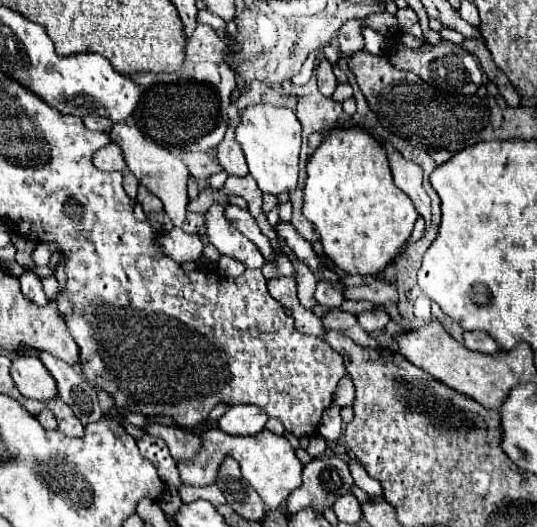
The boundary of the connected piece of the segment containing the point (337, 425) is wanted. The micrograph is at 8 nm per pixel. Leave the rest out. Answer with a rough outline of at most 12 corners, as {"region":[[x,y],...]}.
{"region":[[333,404],[319,422],[325,440],[341,434],[339,406]]}

